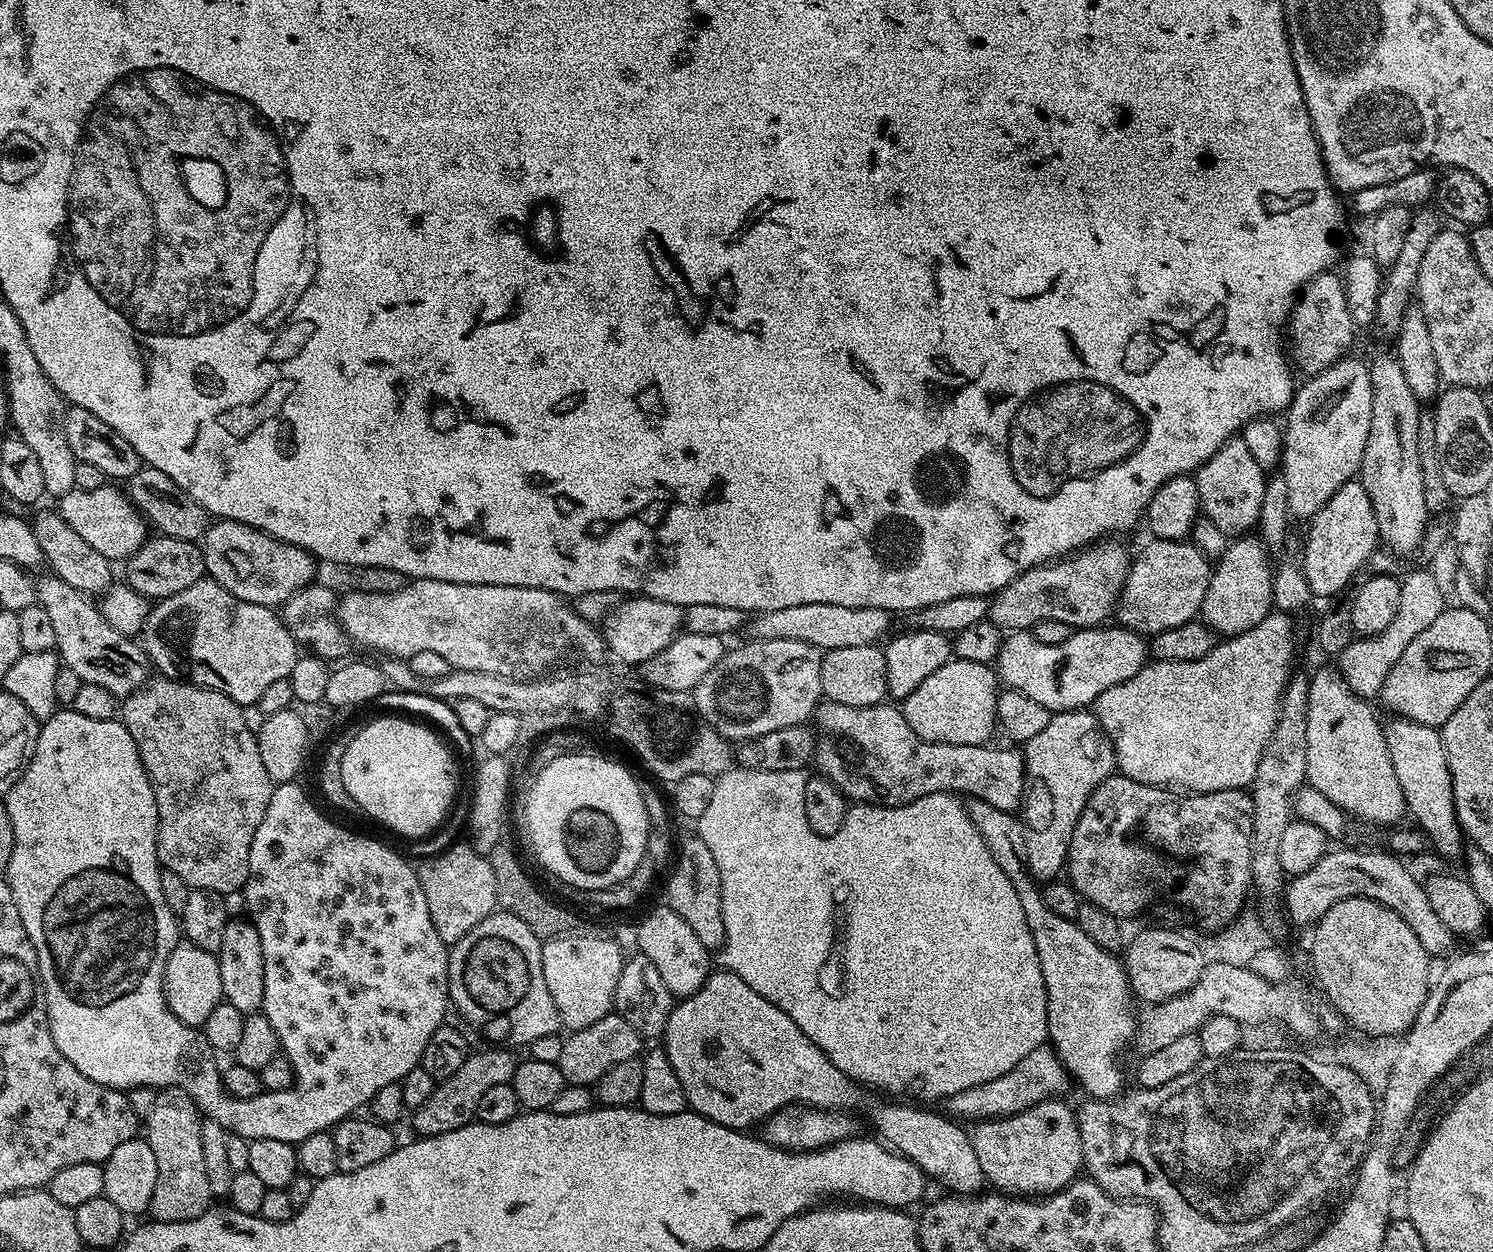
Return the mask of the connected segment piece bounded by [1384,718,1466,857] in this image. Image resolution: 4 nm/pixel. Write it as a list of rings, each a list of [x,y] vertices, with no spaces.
[[[1392,718],[1384,724],[1386,750],[1394,766],[1394,778],[1402,786],[1402,798],[1409,817],[1413,816],[1415,827],[1424,833],[1427,843],[1436,847],[1440,856],[1459,857],[1466,847],[1464,831],[1456,817],[1454,790],[1450,778],[1450,766],[1446,762],[1443,735],[1430,726],[1422,726],[1413,720]]]

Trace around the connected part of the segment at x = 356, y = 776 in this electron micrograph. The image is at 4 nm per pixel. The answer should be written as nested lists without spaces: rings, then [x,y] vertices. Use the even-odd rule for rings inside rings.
[[[384,716],[352,732],[352,741],[342,758],[342,782],[363,815],[385,824],[400,836],[424,836],[443,822],[456,796],[456,764],[447,746],[426,725],[400,716]]]

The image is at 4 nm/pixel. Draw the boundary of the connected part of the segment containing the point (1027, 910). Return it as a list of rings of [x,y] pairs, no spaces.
[[[969,799],[966,807],[968,809],[968,817],[974,822],[976,829],[982,834],[982,838],[986,842],[986,846],[990,850],[990,854],[994,854],[994,862],[998,862],[998,866],[1002,866],[1002,870],[1006,874],[1006,878],[1010,878],[1010,882],[1014,886],[1014,890],[1018,890],[1018,902],[1022,902],[1022,914],[1026,914],[1026,926],[1030,926],[1030,934],[1034,938],[1034,950],[1038,954],[1038,966],[1042,966],[1042,978],[1046,982],[1046,1018],[1048,1019],[1048,1040],[1050,1047],[1056,1052],[1056,1057],[1064,1064],[1069,1077],[1073,1081],[1076,1080],[1082,1087],[1088,1091],[1087,1095],[1093,1100],[1110,1100],[1121,1095],[1124,1084],[1124,1072],[1120,1069],[1119,1052],[1124,1047],[1131,1045],[1136,1039],[1136,1026],[1138,1023],[1138,1008],[1134,1003],[1132,995],[1132,987],[1128,984],[1128,975],[1124,969],[1123,959],[1115,952],[1107,952],[1098,946],[1098,942],[1093,942],[1080,927],[1077,926],[1075,919],[1067,920],[1062,918],[1062,914],[1054,914],[1054,910],[1046,910],[1046,902],[1041,885],[1028,875],[1028,859],[1026,858],[1026,838],[1024,837],[1024,826],[1019,815],[1007,812],[1006,810],[998,810],[996,806],[990,806],[981,800]]]

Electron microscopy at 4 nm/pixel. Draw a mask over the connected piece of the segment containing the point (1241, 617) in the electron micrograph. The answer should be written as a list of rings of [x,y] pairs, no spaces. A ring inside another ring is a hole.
[[[1256,534],[1237,536],[1229,543],[1228,549],[1215,561],[1212,577],[1206,590],[1206,598],[1202,598],[1200,616],[1204,623],[1211,626],[1212,631],[1224,638],[1231,638],[1258,626],[1262,618],[1273,611],[1272,578],[1274,575],[1273,561],[1268,561],[1269,549],[1265,548],[1263,540]]]

